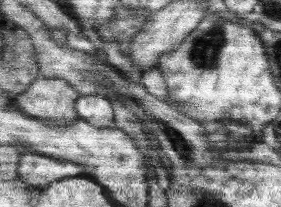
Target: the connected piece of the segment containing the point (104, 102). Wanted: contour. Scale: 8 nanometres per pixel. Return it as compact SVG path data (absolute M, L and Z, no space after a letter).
M94 94L81 96L75 108L79 118L86 120L88 124L92 124L96 128L113 126L115 117L114 106L104 96L94 96Z

